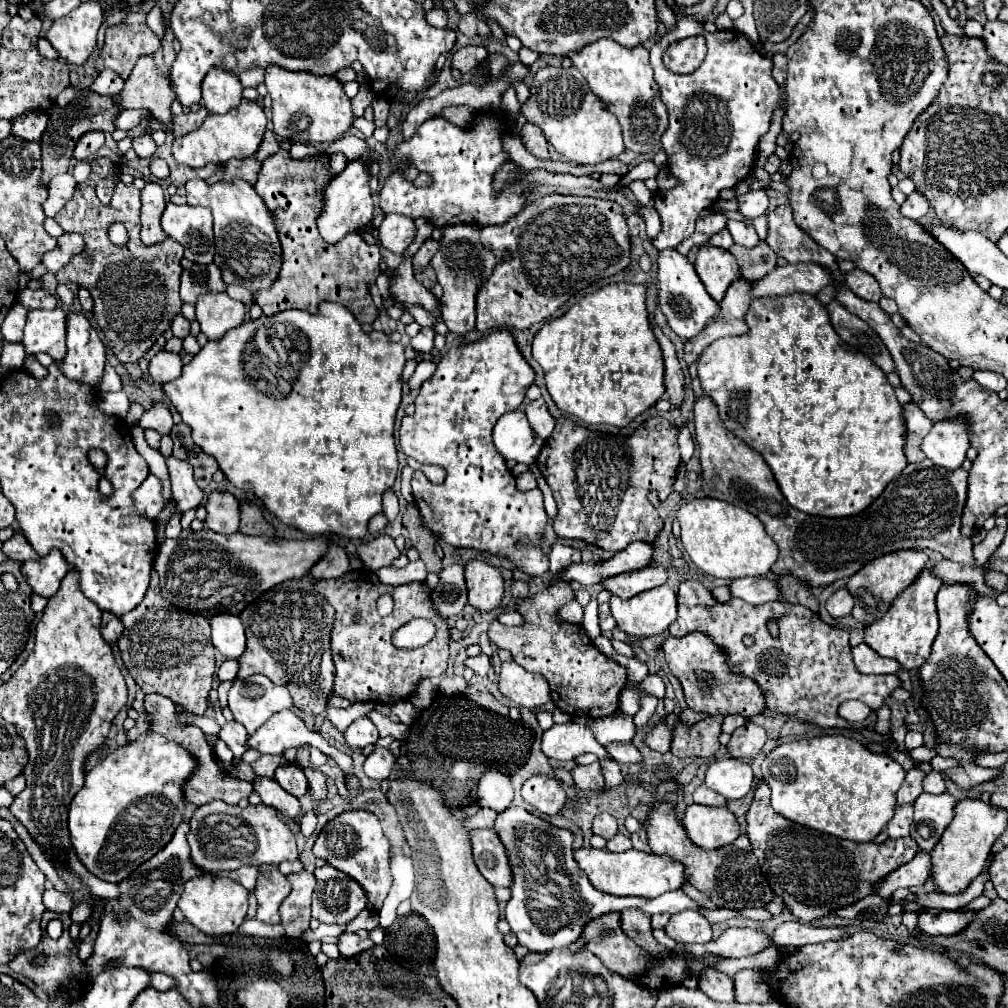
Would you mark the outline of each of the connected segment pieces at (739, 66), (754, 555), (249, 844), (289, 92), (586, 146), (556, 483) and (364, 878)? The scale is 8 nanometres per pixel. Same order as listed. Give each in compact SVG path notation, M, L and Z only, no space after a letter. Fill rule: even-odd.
M675 16L677 24L667 30L655 44L651 46L651 66L655 70L655 80L661 88L661 100L669 110L669 128L663 134L663 150L669 158L669 172L681 180L679 186L671 190L659 190L655 194L655 210L661 216L663 230L657 238L653 238L653 246L657 250L675 248L685 238L689 238L695 230L695 222L699 218L701 210L707 210L717 200L719 192L723 188L733 188L741 180L745 180L753 168L755 168L755 150L759 138L769 130L773 112L777 106L787 106L787 94L785 90L773 80L773 60L765 58L757 52L757 48L741 34L741 32L707 32L701 22L697 22L693 16ZM687 36L703 36L707 40L707 58L695 70L693 74L673 74L663 64L663 52L665 48L675 42L683 40Z
M705 496L683 504L675 512L675 518L681 524L681 542L685 552L705 574L727 580L765 576L777 560L777 544L767 536L759 518L739 506Z
M211 802L199 806L191 816L191 832L187 840L191 844L191 858L205 872L217 870L235 870L241 866L259 866L259 864L279 864L283 860L297 860L297 842L287 826L287 822L279 816L279 812L271 806L229 806L223 802Z
M279 66L265 70L265 86L273 98L273 132L289 142L335 142L353 124L351 100L343 92L343 84L335 76L315 76L311 72L291 72Z
M547 66L535 72L533 76L533 86L531 86L531 96L529 102L523 104L521 114L527 118L527 122L535 122L543 134L547 136L547 142L555 146L555 150L559 154L563 154L567 158L567 162L571 164L599 164L605 162L609 158L617 158L625 146L623 146L623 138L621 138L621 126L615 114L611 114L607 110L607 104L595 96L589 88L589 84L585 82L583 74L575 68L555 68L555 66Z
M559 418L553 434L543 444L541 454L537 458L537 468L553 490L553 498L559 508L559 516L553 522L555 534L561 538L583 540L613 554L635 540L653 542L663 528L663 520L659 518L657 508L647 500L647 494L649 490L657 490L659 500L665 500L673 492L677 466L681 464L677 434L679 428L665 418L649 418L631 436L603 434L597 430L583 428L571 418Z
M351 810L351 812L343 812L335 820L327 822L313 846L313 854L317 858L323 858L333 868L351 876L365 890L367 908L371 912L381 910L383 900L387 898L389 888L393 884L393 876L389 870L391 844L385 838L385 834L381 832L381 824L375 814L363 812L363 810Z

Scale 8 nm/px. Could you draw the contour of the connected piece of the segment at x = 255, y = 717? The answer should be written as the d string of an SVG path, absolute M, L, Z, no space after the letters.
M253 674L233 682L229 690L229 708L233 718L245 726L247 734L251 734L273 714L293 708L293 700L287 688L275 686L263 674Z

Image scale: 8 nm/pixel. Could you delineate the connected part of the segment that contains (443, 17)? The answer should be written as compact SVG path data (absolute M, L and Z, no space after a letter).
M433 8L427 12L427 22L435 28L447 28L447 12L443 8Z

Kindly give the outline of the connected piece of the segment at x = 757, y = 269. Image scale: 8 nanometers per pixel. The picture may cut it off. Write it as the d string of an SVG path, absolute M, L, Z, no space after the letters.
M763 240L757 244L757 248L743 248L739 244L733 244L729 250L737 258L741 276L751 282L757 282L777 266L777 254L771 252L767 242Z

